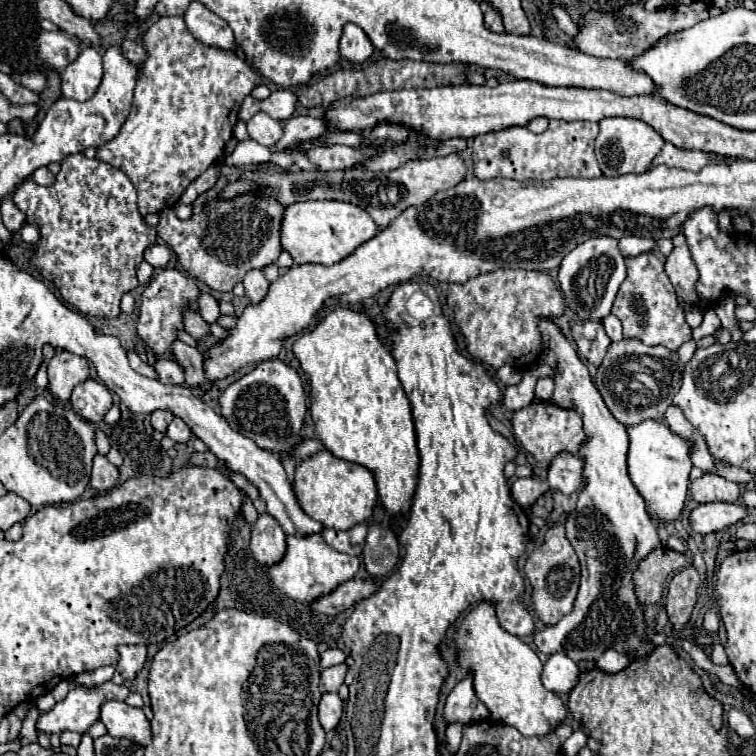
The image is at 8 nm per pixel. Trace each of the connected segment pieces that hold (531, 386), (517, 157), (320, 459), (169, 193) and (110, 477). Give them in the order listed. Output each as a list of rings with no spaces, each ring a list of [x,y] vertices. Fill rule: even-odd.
[[[539,365],[537,371],[525,373],[519,385],[507,387],[507,411],[519,411],[533,403],[535,399],[535,383],[539,377],[553,377],[553,369],[549,365]]]
[[[551,119],[547,131],[531,133],[525,127],[507,127],[489,131],[473,139],[475,175],[479,179],[493,179],[497,175],[513,179],[555,179],[555,177],[601,177],[599,163],[593,153],[597,137],[597,123],[591,121],[561,121]]]
[[[319,451],[297,465],[293,491],[295,491],[299,507],[311,519],[339,531],[345,531],[369,519],[377,503],[377,489],[375,489],[373,475],[361,465],[337,459],[329,451]]]
[[[183,17],[155,19],[155,23],[141,35],[139,41],[147,51],[147,59],[139,73],[131,113],[121,131],[105,145],[97,147],[95,157],[123,171],[131,179],[137,189],[139,213],[147,215],[175,205],[187,185],[197,179],[209,165],[217,163],[225,151],[225,145],[233,137],[233,127],[237,123],[241,103],[251,93],[251,89],[261,83],[261,75],[253,71],[243,55],[205,47],[199,43],[187,31]]]
[[[97,455],[93,461],[93,473],[91,473],[91,487],[99,493],[105,493],[113,489],[119,481],[119,469],[107,461],[107,457]]]

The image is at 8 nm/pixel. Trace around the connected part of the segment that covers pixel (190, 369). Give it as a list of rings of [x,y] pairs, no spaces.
[[[181,339],[173,341],[173,353],[177,363],[185,371],[185,383],[187,385],[201,385],[205,381],[203,375],[203,353],[197,347],[191,347],[183,343]]]

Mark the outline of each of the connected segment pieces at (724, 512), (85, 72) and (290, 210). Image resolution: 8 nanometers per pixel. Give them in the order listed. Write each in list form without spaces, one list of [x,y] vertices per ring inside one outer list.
[[[703,503],[689,513],[689,525],[701,535],[721,531],[747,515],[745,505],[737,503]]]
[[[85,47],[75,61],[61,73],[63,97],[75,101],[87,101],[95,95],[103,79],[103,61],[93,47]]]
[[[303,201],[285,207],[281,219],[281,247],[297,265],[321,263],[333,265],[351,255],[361,243],[377,235],[379,227],[369,219],[369,213],[357,205],[343,201]]]

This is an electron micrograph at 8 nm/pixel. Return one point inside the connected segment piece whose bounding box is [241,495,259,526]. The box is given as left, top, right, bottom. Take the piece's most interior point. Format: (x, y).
(249, 512)

